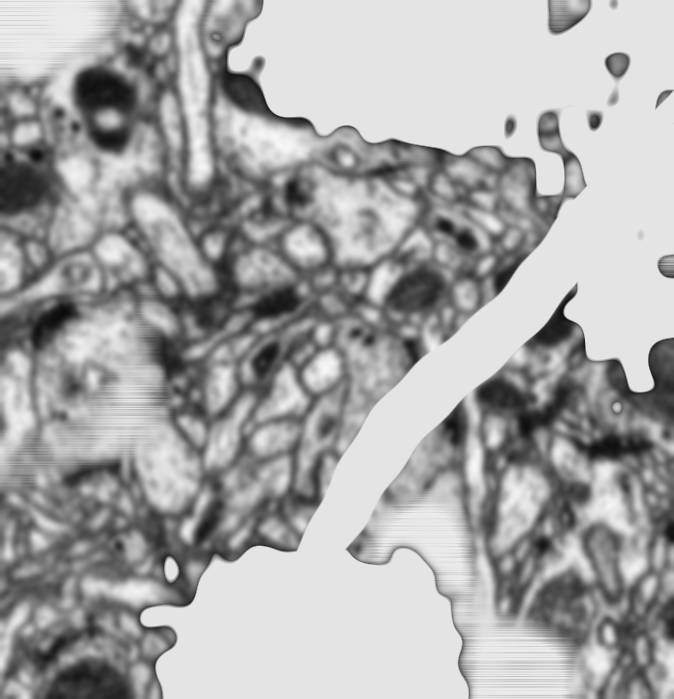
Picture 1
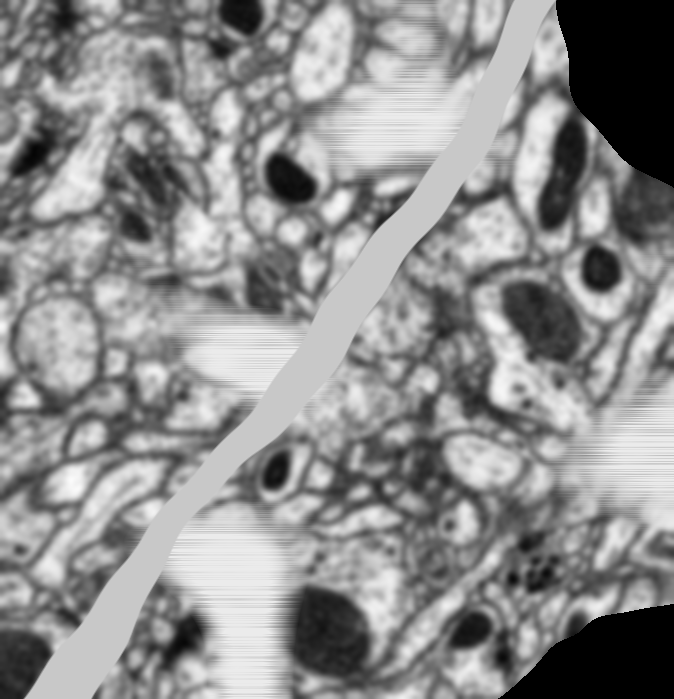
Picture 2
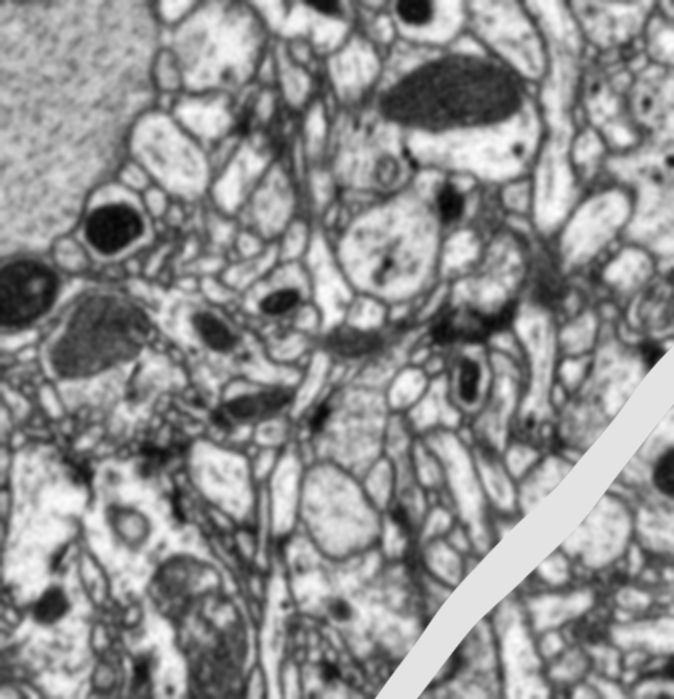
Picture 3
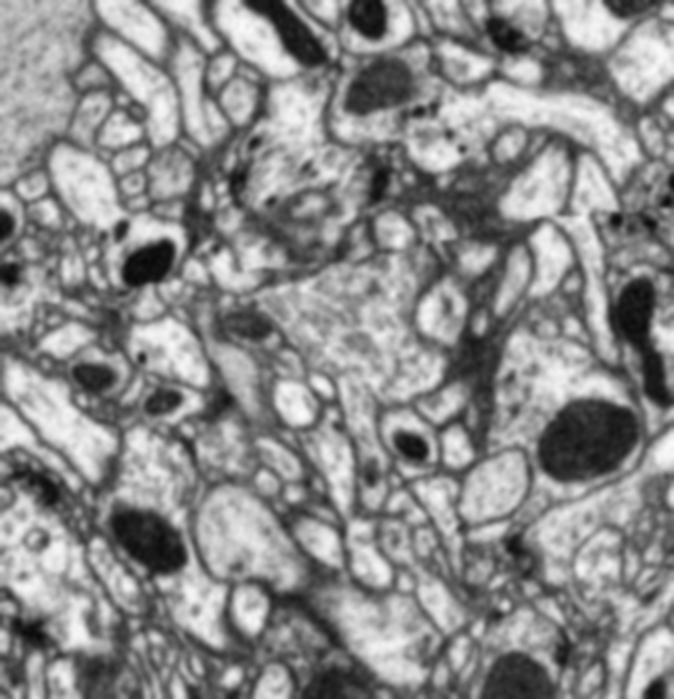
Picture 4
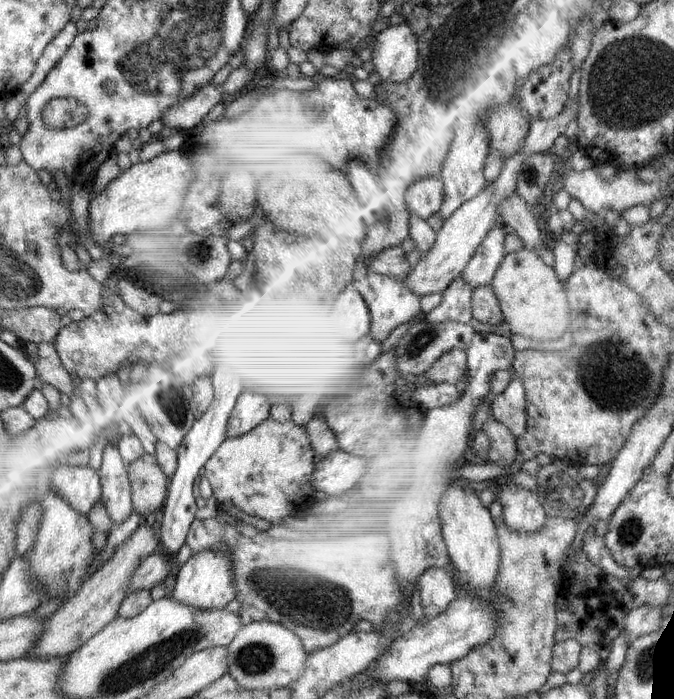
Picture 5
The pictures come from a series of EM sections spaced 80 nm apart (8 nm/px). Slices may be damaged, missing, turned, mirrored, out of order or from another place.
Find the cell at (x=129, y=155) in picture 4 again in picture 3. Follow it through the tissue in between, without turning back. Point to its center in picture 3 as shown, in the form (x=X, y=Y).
(x=247, y=166)

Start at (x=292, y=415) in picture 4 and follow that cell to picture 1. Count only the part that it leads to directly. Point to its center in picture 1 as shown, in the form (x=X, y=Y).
(x=323, y=371)

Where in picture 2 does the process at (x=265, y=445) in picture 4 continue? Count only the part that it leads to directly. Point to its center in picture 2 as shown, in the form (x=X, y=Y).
(x=147, y=374)

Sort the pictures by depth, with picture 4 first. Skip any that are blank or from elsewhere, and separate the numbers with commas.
4, 2, 5, 3, 1

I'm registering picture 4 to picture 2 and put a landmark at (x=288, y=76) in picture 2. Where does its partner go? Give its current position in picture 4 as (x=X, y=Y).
(x=75, y=216)

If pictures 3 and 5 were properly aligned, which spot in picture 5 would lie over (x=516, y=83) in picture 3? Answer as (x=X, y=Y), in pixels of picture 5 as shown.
(x=349, y=624)

